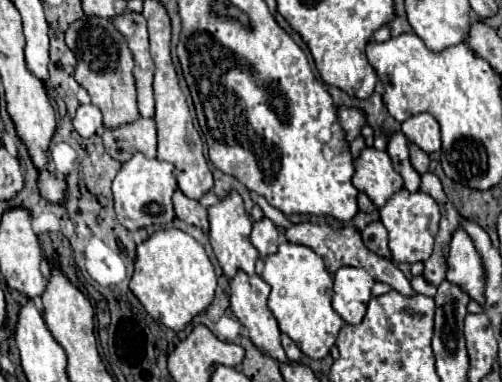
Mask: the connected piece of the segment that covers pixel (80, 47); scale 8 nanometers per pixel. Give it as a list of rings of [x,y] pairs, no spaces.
[[[82,17],[70,23],[66,31],[66,45],[78,59],[74,79],[88,91],[92,105],[102,111],[104,125],[118,127],[136,121],[140,113],[136,103],[136,83],[132,79],[132,53],[128,51],[120,31],[116,31],[108,19]]]

